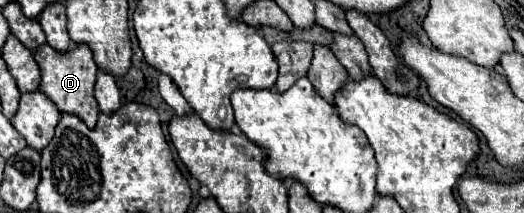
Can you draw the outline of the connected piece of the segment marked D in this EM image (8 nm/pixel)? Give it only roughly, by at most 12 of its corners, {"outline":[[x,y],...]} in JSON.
{"outline":[[90,49],[34,51],[42,93],[94,129],[98,67]]}

